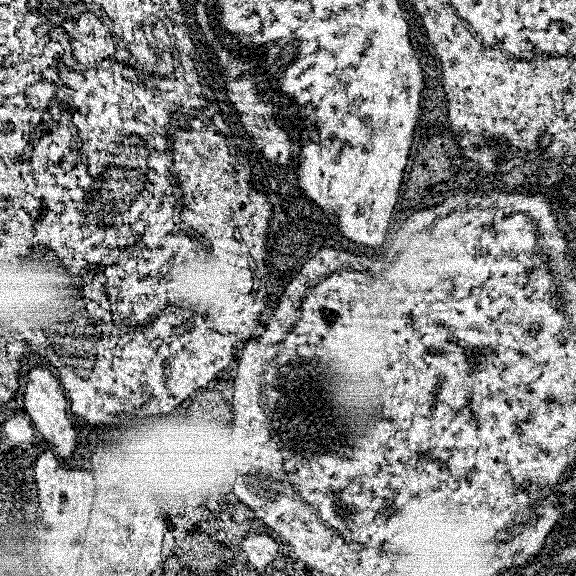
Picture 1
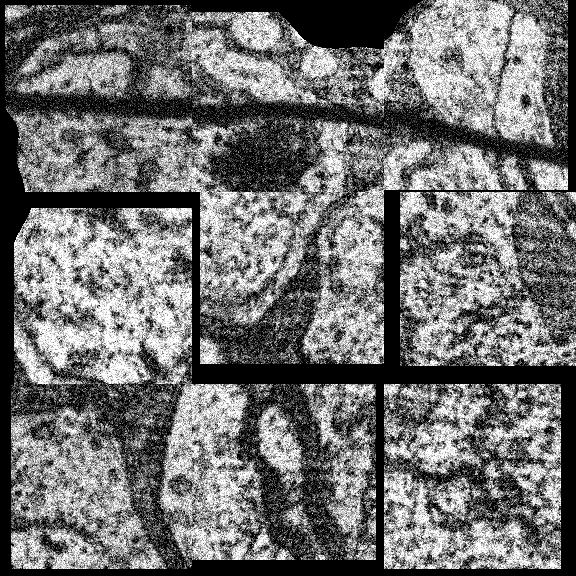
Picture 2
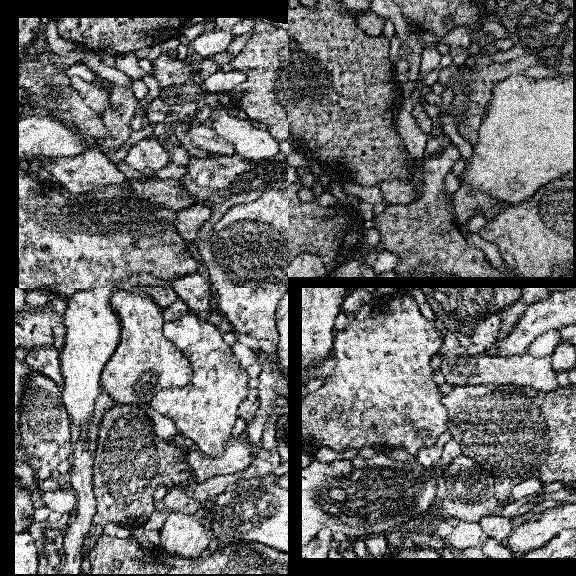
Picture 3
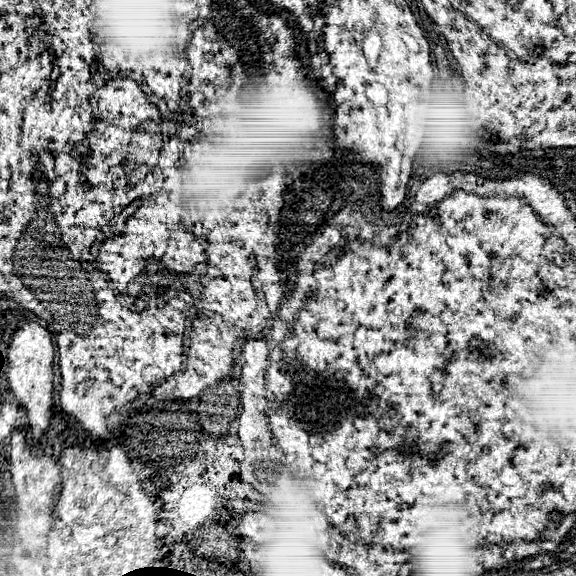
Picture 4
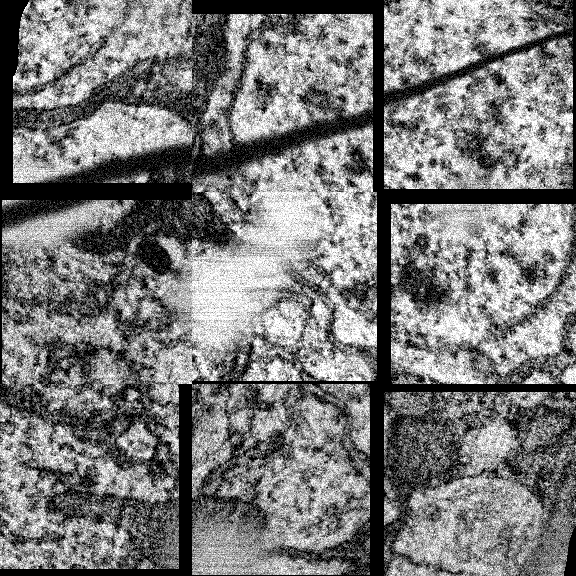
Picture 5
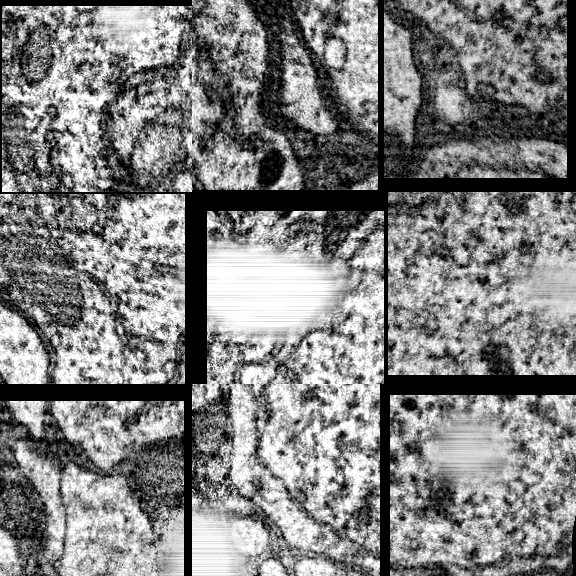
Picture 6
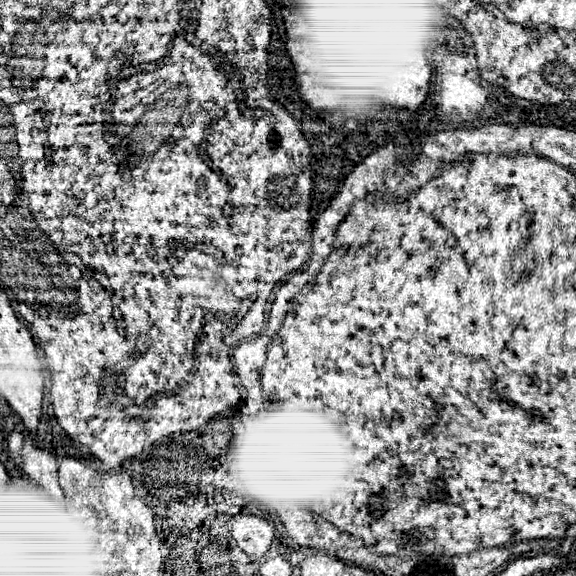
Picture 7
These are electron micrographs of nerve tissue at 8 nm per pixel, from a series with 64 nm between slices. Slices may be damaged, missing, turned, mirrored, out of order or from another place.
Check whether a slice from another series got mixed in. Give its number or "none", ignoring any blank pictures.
3

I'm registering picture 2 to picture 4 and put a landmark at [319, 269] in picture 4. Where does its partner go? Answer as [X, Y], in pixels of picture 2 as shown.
[273, 274]

